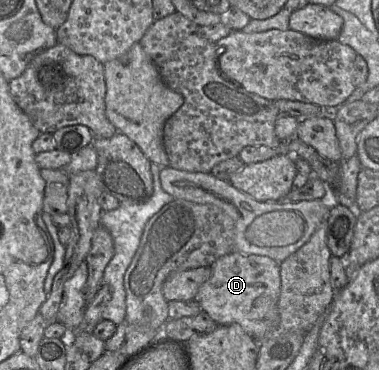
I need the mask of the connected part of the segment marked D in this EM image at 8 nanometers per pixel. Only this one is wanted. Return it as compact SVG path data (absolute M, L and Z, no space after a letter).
M232 251L219 257L210 269L209 279L200 286L194 300L218 325L239 324L255 340L268 340L282 334L276 331L280 320L278 300L281 292L280 268L277 262L267 256Z

